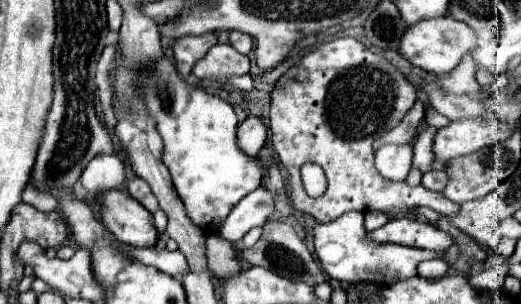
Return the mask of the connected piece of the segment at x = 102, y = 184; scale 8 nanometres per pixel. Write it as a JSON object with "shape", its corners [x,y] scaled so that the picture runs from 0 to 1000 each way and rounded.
{"shape":[[[186,507],[155,572],[171,638],[228,618],[240,599],[240,546],[225,507]]]}

